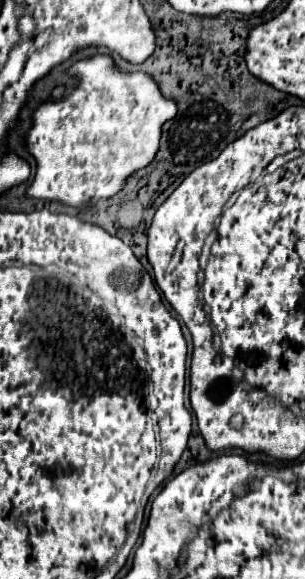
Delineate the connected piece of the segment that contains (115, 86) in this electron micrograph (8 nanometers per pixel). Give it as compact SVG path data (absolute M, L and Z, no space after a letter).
M93 56L77 62L71 74L79 76L79 88L61 100L43 102L35 110L33 128L27 132L27 150L37 160L37 174L27 194L33 198L59 200L69 206L89 206L99 198L111 198L123 186L123 180L137 168L147 166L159 148L161 126L177 114L173 100L161 96L151 76L143 72L119 72L109 56Z

